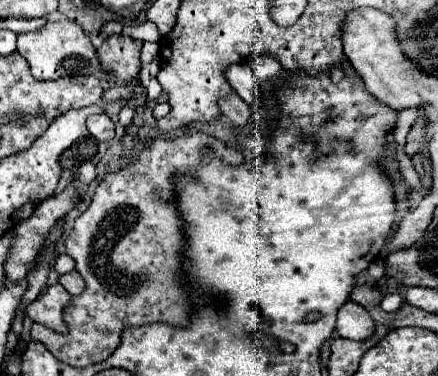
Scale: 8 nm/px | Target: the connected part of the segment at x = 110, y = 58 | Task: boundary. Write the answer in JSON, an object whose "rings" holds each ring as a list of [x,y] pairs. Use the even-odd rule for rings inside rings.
{"rings":[[[109,36],[97,50],[99,62],[103,64],[101,70],[115,76],[117,84],[121,86],[129,84],[141,70],[141,46],[141,40],[133,40],[129,36]]]}

